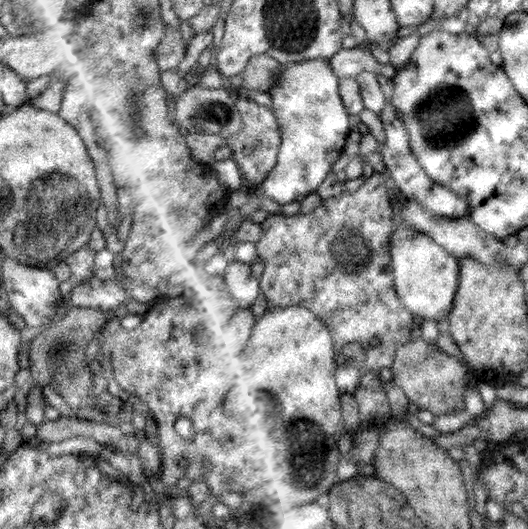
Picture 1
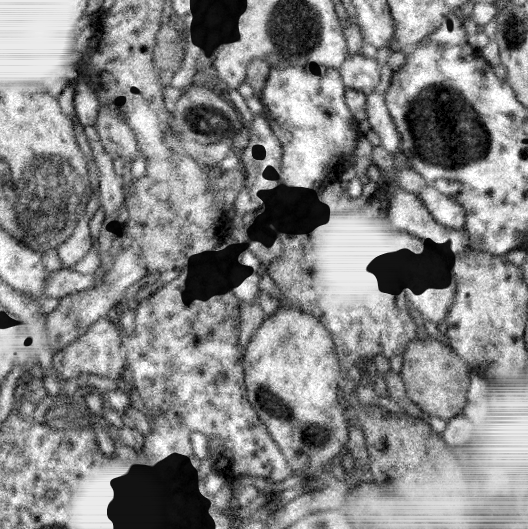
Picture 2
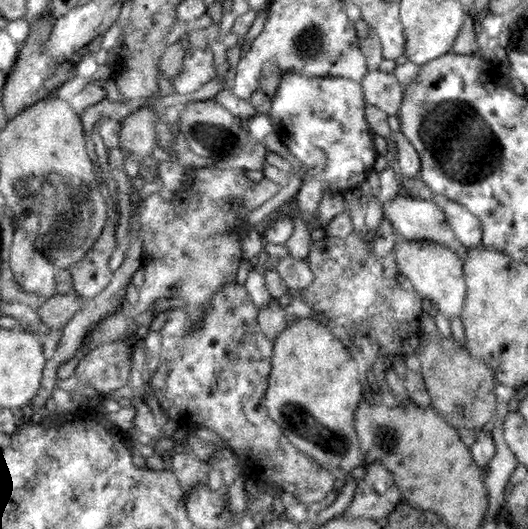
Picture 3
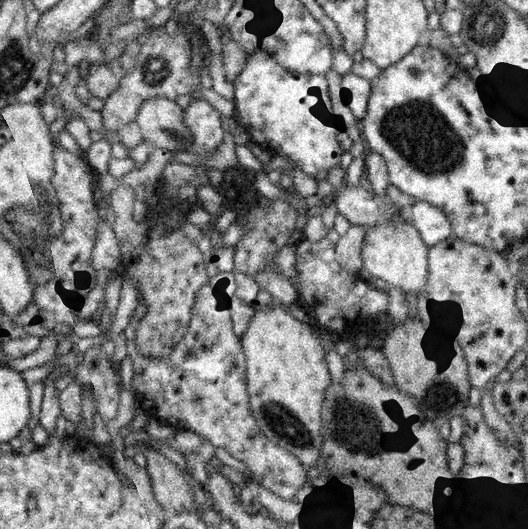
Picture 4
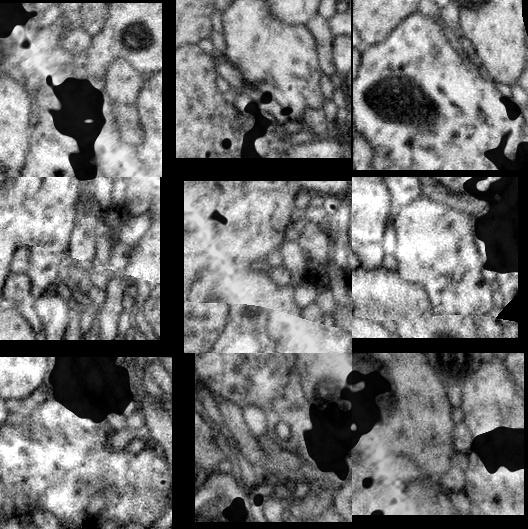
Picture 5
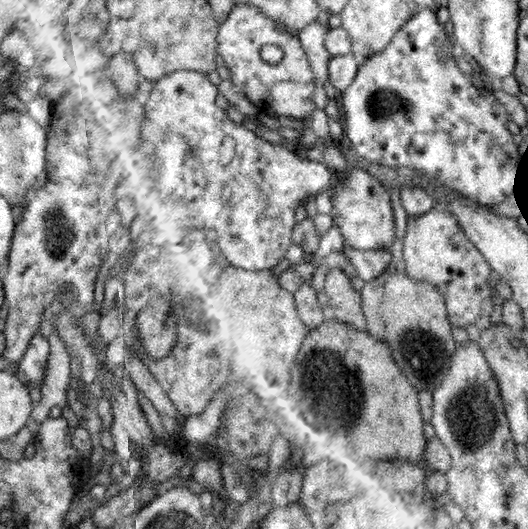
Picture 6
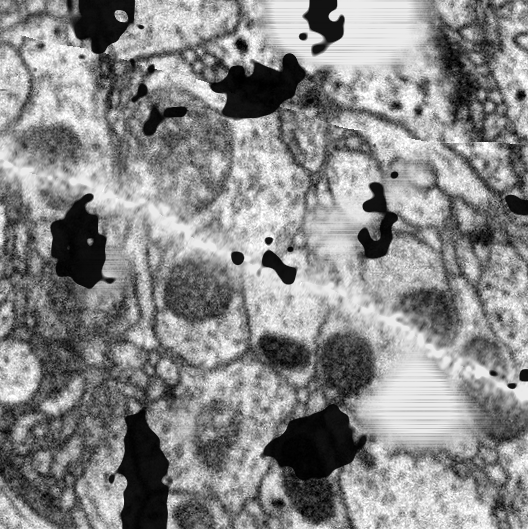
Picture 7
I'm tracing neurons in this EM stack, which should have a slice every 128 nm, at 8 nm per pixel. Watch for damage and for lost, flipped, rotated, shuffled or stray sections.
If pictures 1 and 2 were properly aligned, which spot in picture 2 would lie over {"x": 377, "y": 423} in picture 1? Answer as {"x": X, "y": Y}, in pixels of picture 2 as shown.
{"x": 382, "y": 434}

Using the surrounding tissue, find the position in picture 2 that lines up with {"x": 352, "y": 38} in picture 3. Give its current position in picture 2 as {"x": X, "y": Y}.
{"x": 335, "y": 21}

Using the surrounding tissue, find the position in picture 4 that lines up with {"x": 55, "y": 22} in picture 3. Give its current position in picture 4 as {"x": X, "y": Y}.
{"x": 21, "y": 28}

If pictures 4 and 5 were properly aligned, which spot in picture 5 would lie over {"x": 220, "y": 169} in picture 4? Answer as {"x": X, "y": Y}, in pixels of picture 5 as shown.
{"x": 205, "y": 120}

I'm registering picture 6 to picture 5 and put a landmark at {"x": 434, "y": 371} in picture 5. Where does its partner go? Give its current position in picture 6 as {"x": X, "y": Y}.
{"x": 408, "y": 381}

